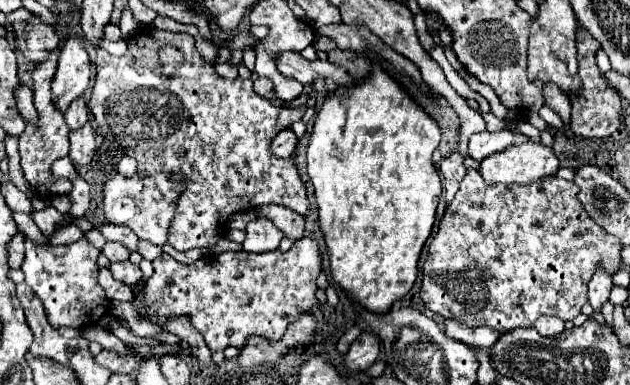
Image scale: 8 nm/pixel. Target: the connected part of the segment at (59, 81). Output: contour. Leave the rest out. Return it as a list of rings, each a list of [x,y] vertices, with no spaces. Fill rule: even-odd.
[[[67,39],[57,63],[57,73],[53,77],[53,105],[63,113],[73,99],[81,97],[91,81],[89,55],[83,41]]]

